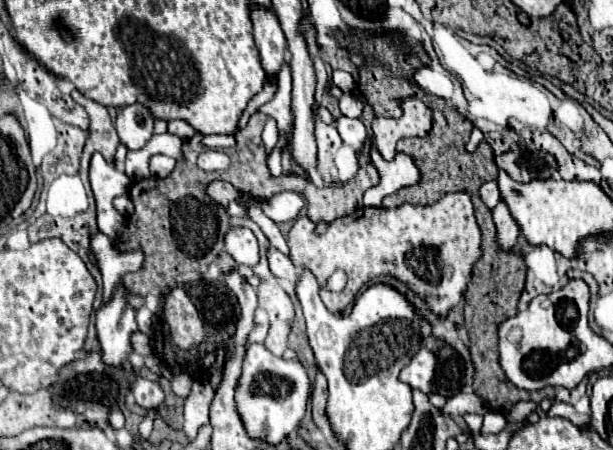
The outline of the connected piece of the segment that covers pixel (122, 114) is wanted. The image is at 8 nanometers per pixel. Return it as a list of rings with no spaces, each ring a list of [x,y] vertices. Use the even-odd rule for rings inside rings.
[[[141,105],[123,107],[117,115],[115,127],[117,127],[117,133],[119,133],[119,141],[129,151],[143,149],[145,143],[153,135],[153,117]]]

